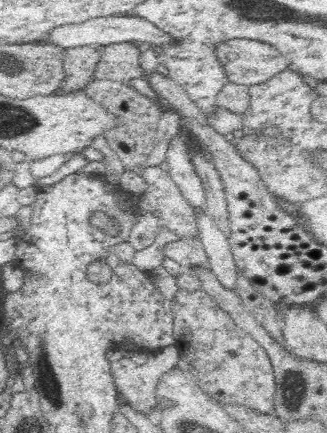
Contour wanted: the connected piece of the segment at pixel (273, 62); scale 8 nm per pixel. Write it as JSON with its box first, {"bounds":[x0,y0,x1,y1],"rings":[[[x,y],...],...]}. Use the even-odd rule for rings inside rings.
{"bounds":[216,40,287,86],"rings":[[[231,40],[216,50],[218,60],[225,66],[227,79],[251,86],[271,79],[287,68],[285,55],[275,46],[255,40]],[[233,46],[233,52],[229,52]],[[233,54],[233,58],[229,58]]]}

